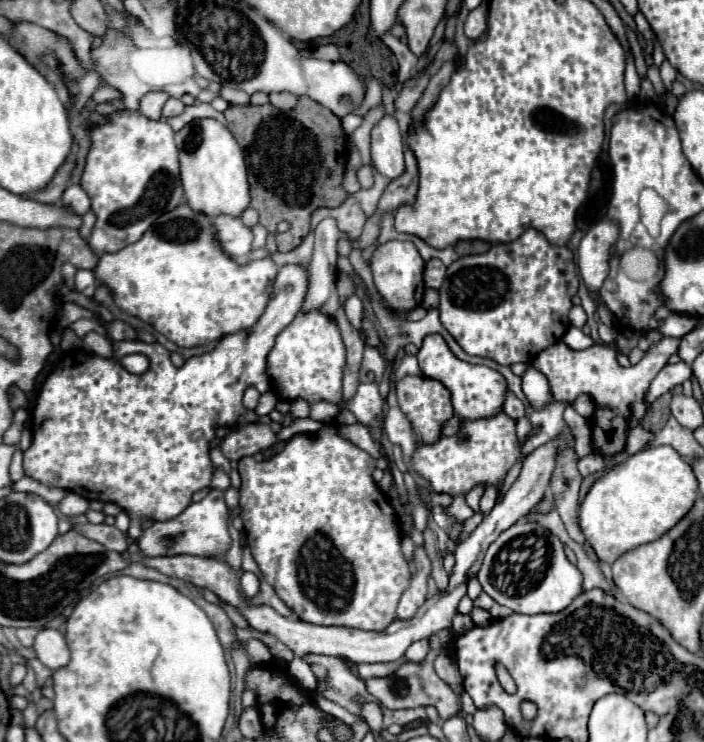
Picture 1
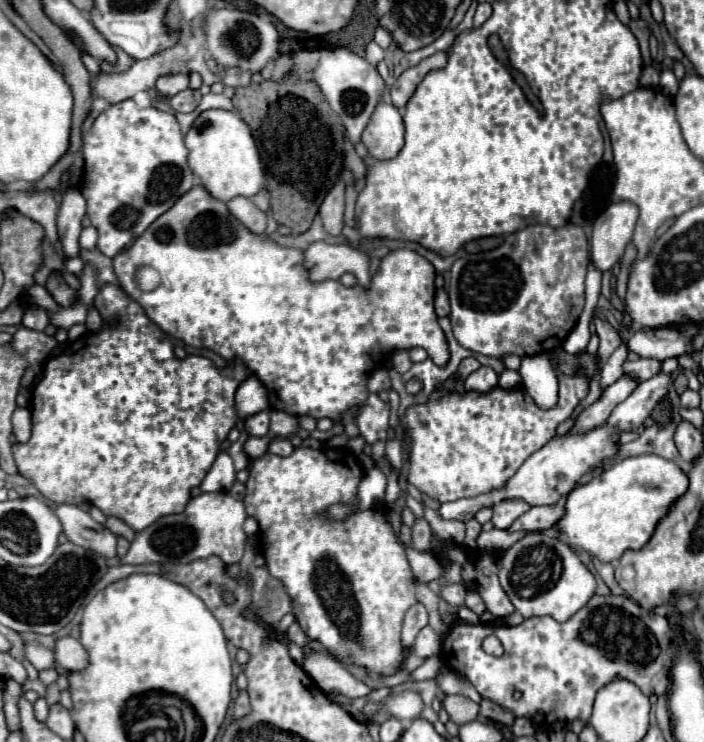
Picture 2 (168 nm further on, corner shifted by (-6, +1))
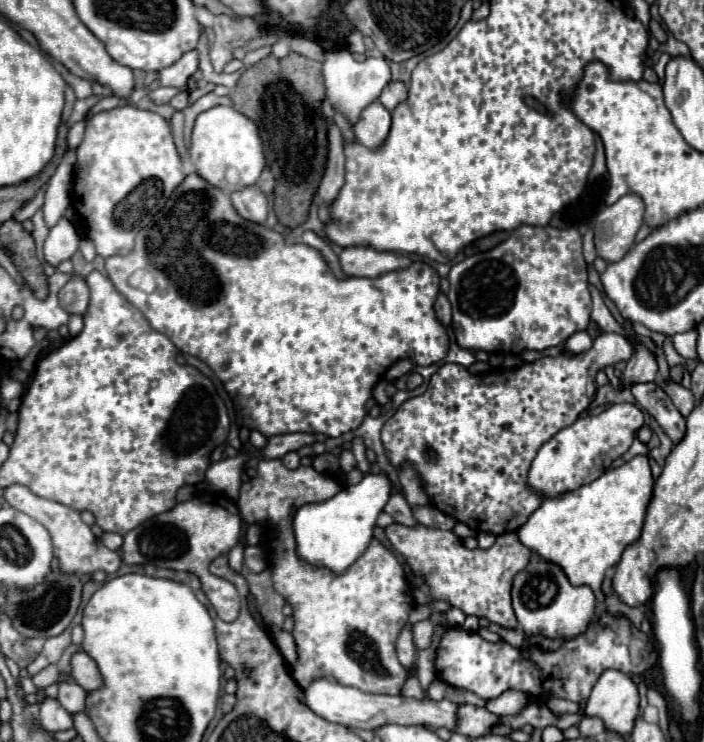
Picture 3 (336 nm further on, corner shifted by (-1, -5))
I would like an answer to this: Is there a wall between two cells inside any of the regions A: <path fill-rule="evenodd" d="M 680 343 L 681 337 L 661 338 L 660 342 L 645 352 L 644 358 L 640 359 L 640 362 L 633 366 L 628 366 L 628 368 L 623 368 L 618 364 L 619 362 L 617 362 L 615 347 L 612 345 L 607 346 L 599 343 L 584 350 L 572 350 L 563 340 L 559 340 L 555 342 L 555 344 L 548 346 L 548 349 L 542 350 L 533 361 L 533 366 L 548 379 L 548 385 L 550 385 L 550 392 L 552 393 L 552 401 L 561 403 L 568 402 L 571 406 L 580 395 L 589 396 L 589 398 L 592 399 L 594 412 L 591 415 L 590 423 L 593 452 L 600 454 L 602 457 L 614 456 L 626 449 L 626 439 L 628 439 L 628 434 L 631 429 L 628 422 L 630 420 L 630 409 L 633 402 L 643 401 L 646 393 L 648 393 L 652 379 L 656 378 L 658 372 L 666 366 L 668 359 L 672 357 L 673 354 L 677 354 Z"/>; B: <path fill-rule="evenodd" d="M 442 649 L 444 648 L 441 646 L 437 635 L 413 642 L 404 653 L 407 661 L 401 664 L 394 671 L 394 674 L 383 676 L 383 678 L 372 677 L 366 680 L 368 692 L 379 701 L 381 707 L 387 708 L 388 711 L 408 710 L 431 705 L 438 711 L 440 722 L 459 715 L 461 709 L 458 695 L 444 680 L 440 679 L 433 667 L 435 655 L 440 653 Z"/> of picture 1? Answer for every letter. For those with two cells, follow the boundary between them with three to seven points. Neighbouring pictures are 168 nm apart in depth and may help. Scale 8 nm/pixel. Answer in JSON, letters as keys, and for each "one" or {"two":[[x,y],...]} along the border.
{"A":"one","B":{"two":[[429,639],[430,650],[426,657],[418,662],[407,661]]}}

